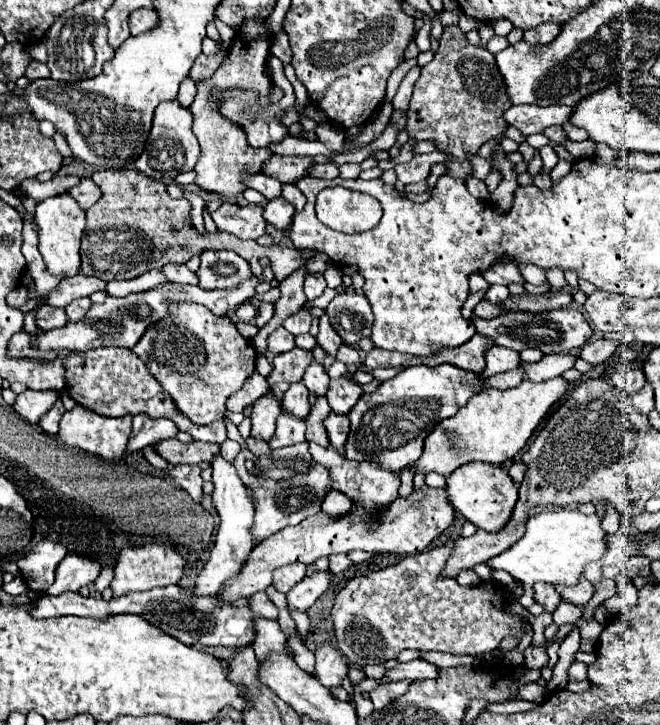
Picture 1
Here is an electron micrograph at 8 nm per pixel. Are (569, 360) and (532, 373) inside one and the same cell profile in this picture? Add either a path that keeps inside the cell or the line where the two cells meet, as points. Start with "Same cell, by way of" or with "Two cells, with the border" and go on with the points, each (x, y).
Same cell, by way of (549, 367)

